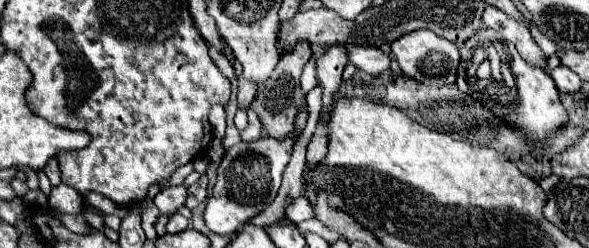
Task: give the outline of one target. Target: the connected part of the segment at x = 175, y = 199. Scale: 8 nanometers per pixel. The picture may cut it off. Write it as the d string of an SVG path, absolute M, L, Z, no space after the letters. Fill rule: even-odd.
M180 184L180 186L172 186L161 191L155 196L153 202L162 214L176 214L176 210L184 206L186 196L188 196L188 188Z

